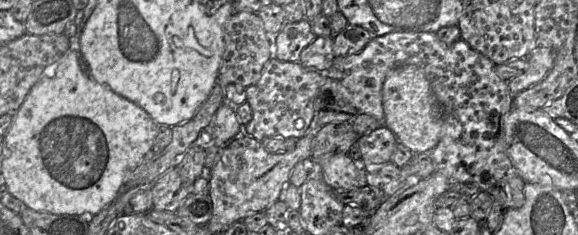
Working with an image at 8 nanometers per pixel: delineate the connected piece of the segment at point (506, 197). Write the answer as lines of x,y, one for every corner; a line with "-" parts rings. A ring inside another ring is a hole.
391,32
374,37
357,54
336,57
328,71
320,71
325,77
338,80
350,95
351,104
359,114
371,115
385,123
382,103
382,87
389,71
406,65
416,65
423,69
435,97
442,108
443,128
441,138
430,155
437,170
444,173
450,181
463,184
474,183
490,194
495,201
506,208
520,208
525,202
525,184
514,168
507,153
505,141
505,120
513,108
513,95
508,82
495,72
495,64
486,56
472,49
463,39
452,45
443,43
434,32

